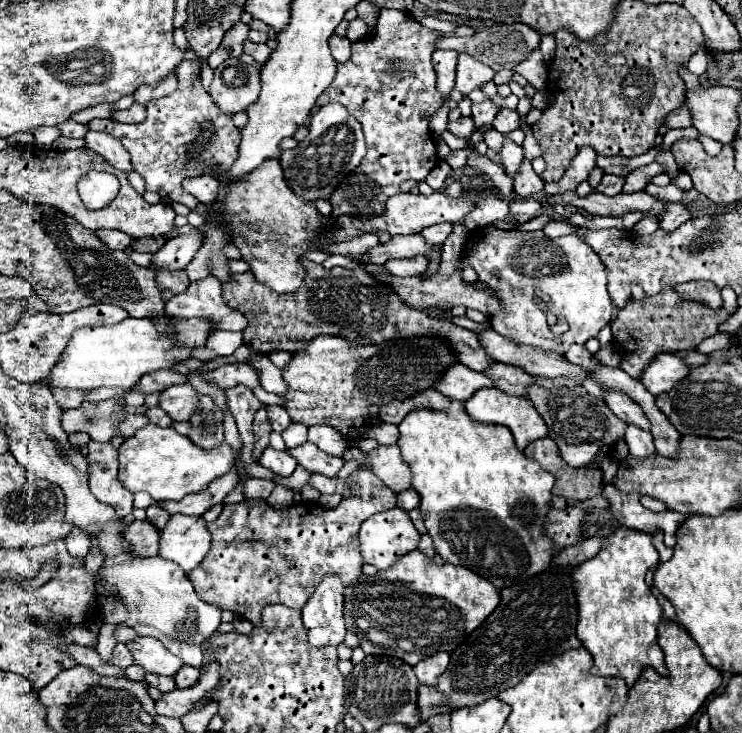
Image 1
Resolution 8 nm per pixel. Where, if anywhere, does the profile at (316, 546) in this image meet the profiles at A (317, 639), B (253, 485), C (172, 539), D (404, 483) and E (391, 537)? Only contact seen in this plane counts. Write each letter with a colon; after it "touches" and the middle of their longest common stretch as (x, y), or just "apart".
A: touches (321, 582)
B: touches (255, 499)
C: touches (208, 549)
D: touches (384, 483)
E: touches (359, 530)

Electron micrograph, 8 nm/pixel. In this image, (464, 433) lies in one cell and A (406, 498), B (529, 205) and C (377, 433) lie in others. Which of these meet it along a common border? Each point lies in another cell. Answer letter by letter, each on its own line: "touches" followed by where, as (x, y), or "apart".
A: touches (418, 496)
B: apart
C: touches (398, 434)

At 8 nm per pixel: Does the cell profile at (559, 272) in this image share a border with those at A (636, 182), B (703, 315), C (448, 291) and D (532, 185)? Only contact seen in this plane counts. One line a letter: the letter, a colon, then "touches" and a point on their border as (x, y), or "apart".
A: apart
B: touches (614, 317)
C: touches (497, 295)
D: apart

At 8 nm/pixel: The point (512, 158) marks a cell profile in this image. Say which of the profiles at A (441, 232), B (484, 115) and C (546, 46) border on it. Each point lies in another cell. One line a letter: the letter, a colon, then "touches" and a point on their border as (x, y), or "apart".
A: apart
B: apart
C: apart

